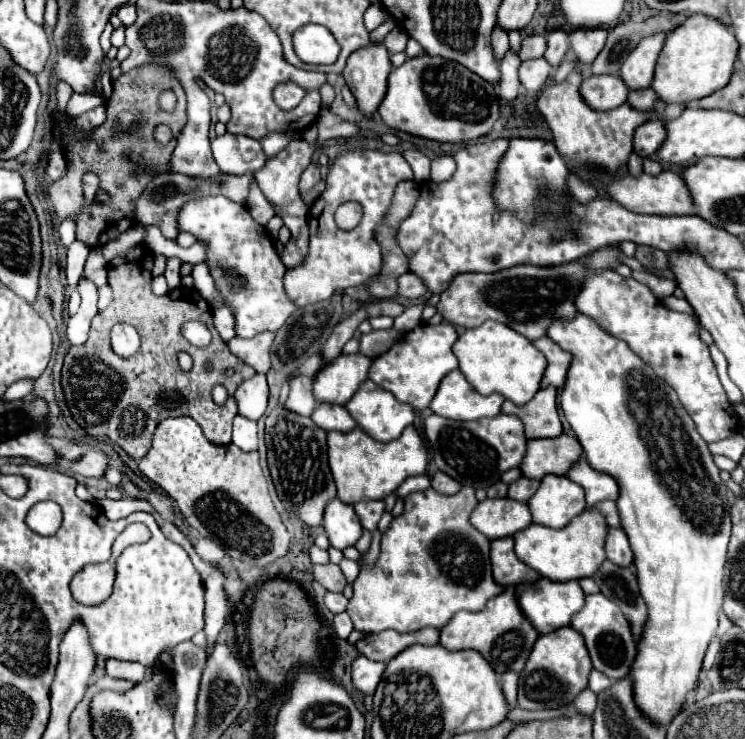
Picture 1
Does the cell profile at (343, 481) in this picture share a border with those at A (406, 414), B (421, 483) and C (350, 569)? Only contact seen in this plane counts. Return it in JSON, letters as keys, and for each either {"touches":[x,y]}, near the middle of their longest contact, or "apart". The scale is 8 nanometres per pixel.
{"A":{"touches":[380,440]},"B":{"touches":[406,479]},"C":"apart"}

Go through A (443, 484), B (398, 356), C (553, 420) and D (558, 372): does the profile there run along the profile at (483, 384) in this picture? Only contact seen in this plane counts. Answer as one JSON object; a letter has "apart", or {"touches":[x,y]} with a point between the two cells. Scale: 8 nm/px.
{"A":"apart","B":{"touches":[452,351]},"C":{"touches":[522,404]},"D":{"touches":[545,360]}}

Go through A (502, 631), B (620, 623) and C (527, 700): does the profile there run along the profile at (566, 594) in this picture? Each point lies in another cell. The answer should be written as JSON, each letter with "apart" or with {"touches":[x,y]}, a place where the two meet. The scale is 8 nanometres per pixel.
{"A":{"touches":[523,612]},"B":{"touches":[578,610]},"C":{"touches":[554,630]}}

